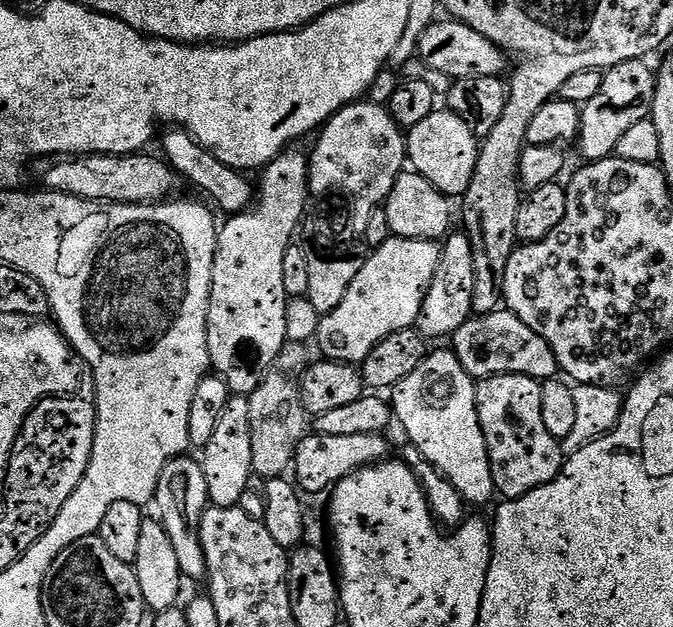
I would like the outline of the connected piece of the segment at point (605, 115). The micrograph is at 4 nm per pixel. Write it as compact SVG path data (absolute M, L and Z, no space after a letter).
M644 60L622 62L607 69L598 94L594 94L594 98L580 108L578 145L585 156L583 159L588 162L609 159L615 153L618 141L626 135L626 130L651 117L655 89L656 72Z

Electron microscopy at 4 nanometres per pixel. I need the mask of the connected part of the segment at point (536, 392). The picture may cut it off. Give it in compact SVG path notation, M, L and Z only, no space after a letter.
M518 374L491 376L476 385L478 418L482 426L482 434L486 438L494 486L504 500L516 500L520 496L530 494L530 490L538 490L538 486L546 486L546 482L550 482L562 470L566 459L561 441L555 440L550 430L546 430L546 425L542 423L540 385L541 381Z

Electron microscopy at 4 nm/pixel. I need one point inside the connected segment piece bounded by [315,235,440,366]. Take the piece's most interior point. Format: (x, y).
(387, 296)

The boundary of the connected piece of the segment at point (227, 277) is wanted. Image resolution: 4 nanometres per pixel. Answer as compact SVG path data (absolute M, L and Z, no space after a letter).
M285 150L280 153L280 155L275 156L270 163L262 169L259 173L260 176L260 184L258 180L258 187L254 192L254 203L251 207L249 207L244 212L237 212L235 214L229 215L227 217L228 220L219 225L218 231L216 233L216 253L214 254L214 266L212 267L212 289L210 290L210 302L208 303L208 329L206 330L206 342L208 343L208 363L210 365L211 371L215 373L215 375L220 376L226 382L226 386L228 387L229 393L235 394L237 396L251 396L252 391L257 388L258 385L262 382L262 378L266 374L266 370L270 370L270 362L274 362L274 358L278 358L278 350L282 350L282 346L286 343L289 343L288 335L286 334L286 306L288 305L290 297L286 294L286 286L282 282L282 262L284 261L284 257L286 255L286 250L289 246L294 242L294 237L297 235L298 229L301 227L302 221L305 219L306 213L304 213L304 207L307 206L308 200L310 201L310 193L308 190L308 156L305 153L300 152L292 152L293 150Z

